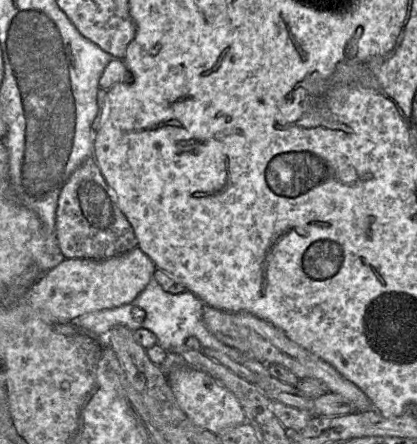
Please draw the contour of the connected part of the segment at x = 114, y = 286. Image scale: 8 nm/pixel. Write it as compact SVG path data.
M138 247L102 260L65 258L42 274L25 294L25 303L44 320L71 323L86 313L133 301L144 290L157 269L149 256Z

